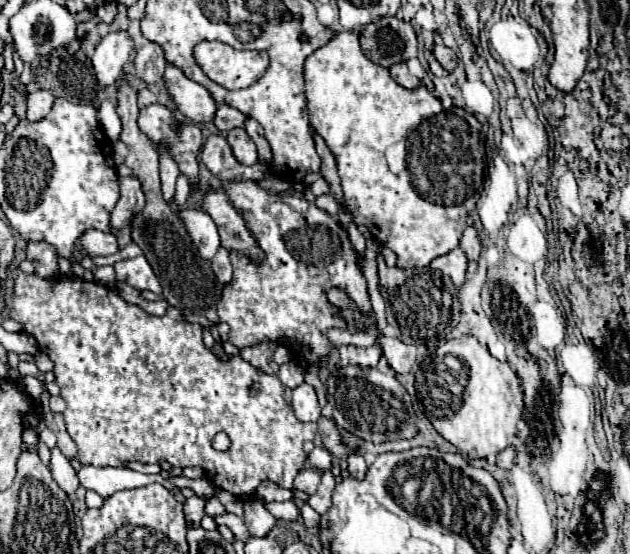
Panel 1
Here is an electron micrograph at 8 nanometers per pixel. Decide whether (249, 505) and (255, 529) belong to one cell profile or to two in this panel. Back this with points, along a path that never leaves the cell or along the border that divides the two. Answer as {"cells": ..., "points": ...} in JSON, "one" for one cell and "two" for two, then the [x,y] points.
{"cells":"one","points":[[255,517]]}

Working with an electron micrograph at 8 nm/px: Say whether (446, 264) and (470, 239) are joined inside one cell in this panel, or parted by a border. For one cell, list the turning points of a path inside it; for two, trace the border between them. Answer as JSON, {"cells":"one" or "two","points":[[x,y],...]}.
{"cells":"two","points":[[459,247],[462,248],[462,250],[464,250],[464,252],[466,253],[468,259],[467,273],[469,275]]}

